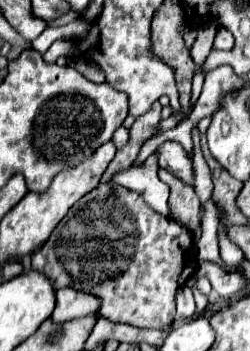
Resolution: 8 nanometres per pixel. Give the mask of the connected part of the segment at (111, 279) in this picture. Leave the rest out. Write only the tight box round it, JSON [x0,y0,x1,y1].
[32,183,194,329]

